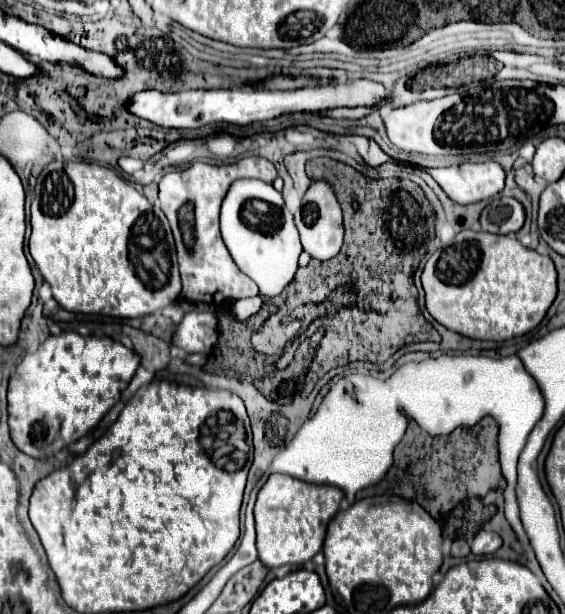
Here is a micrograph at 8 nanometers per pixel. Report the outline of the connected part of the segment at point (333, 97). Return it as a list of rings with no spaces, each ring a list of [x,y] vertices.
[[[348,80],[332,82],[326,86],[306,86],[300,90],[256,90],[256,88],[228,88],[228,90],[188,90],[164,94],[158,90],[138,92],[130,102],[128,110],[140,118],[146,118],[164,128],[200,128],[212,122],[228,124],[252,124],[272,120],[288,112],[324,112],[334,108],[356,108],[356,106],[380,106],[388,102],[392,92],[372,80]]]

